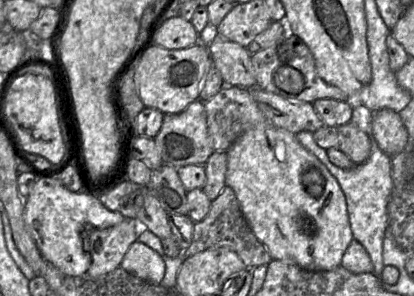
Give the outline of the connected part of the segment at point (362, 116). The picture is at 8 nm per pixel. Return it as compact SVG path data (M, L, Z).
M364 105L353 107L353 113L349 122L356 125L367 134L371 149L368 159L355 164L350 169L343 169L330 162L325 149L318 146L313 138L313 133L301 131L296 134L299 143L315 155L338 181L347 204L347 213L353 238L356 239L367 251L373 264L373 274L380 280L384 269L382 258L382 246L384 232L387 227L387 204L389 202L393 181L391 176L391 157L384 153L378 146L372 134L372 111Z

